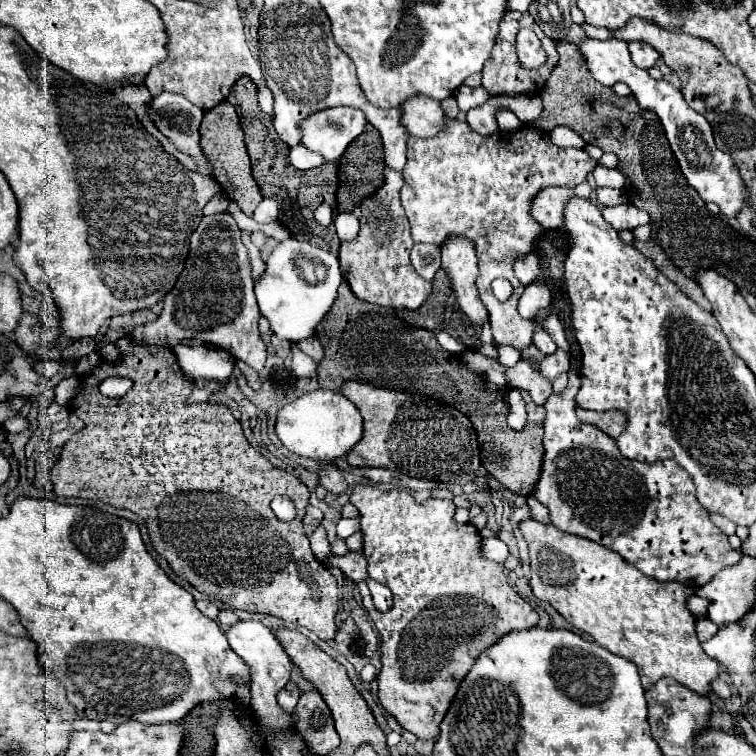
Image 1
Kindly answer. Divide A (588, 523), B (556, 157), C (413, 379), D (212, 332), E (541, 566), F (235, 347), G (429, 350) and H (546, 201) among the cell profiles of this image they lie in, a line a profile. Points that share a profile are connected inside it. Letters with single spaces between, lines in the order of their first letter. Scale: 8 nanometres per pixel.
A
B
C G
D F
E
H

